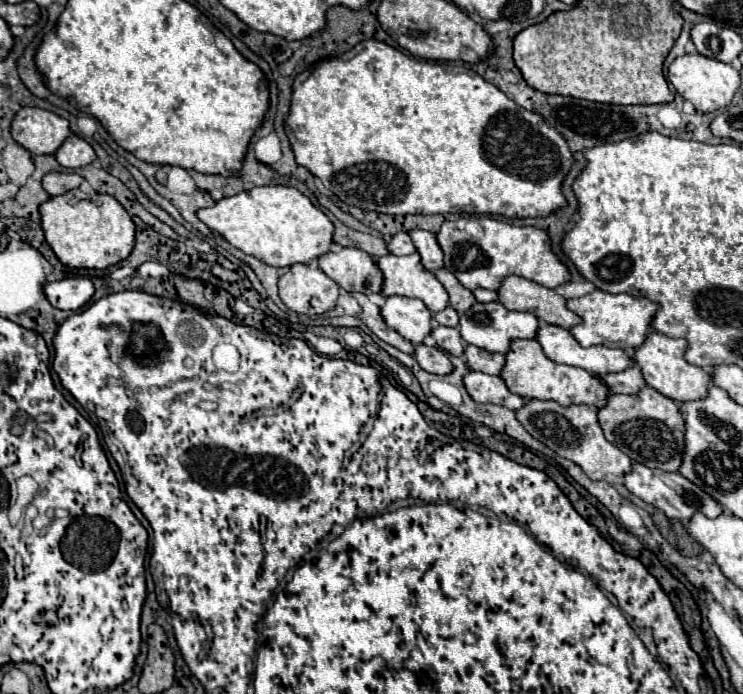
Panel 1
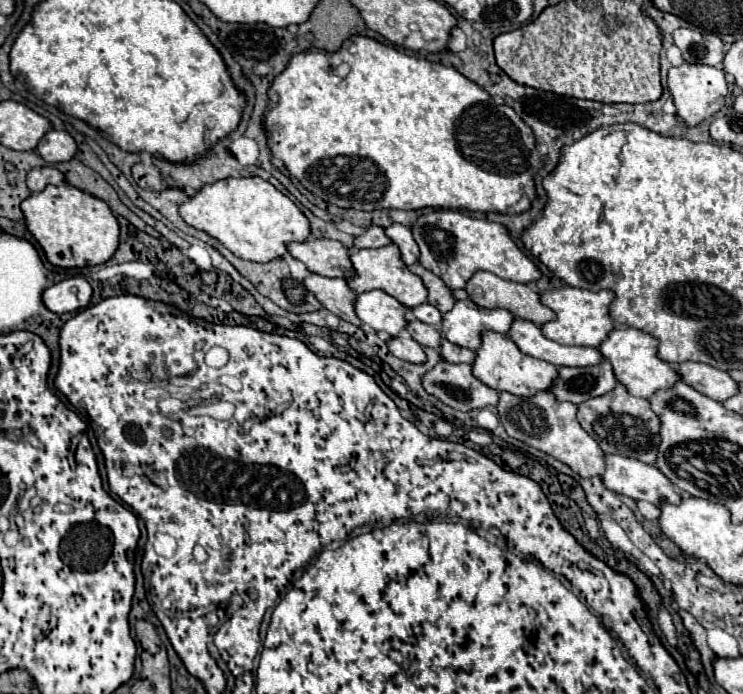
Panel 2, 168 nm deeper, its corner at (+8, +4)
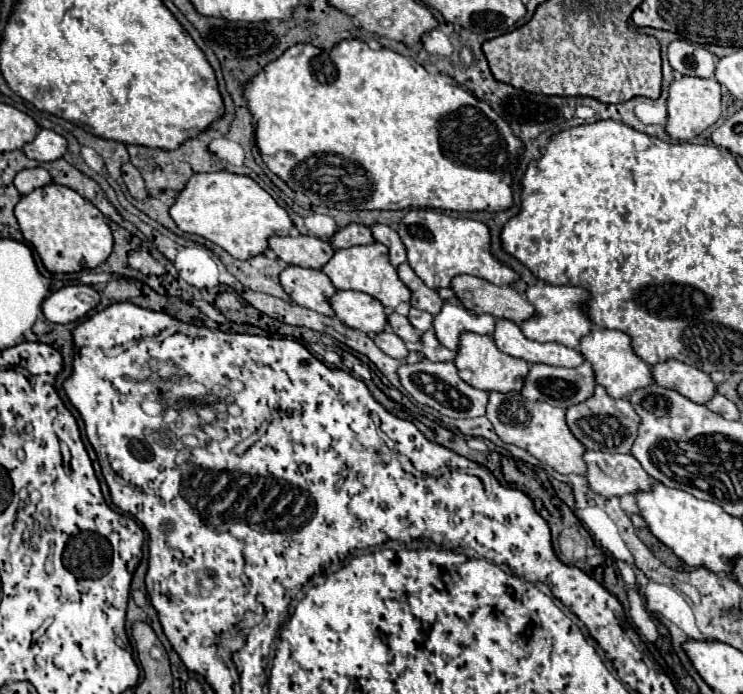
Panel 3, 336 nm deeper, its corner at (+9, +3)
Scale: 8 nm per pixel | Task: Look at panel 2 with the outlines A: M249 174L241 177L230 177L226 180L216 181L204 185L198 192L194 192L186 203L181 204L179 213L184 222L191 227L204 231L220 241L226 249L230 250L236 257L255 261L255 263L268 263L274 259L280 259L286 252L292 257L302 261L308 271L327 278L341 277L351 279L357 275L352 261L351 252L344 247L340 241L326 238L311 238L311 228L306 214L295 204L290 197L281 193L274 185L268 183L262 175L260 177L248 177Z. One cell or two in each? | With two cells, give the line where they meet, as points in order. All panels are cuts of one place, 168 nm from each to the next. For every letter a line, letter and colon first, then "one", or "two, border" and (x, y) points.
A: two, border (311, 238), (302, 242), (291, 242), (286, 247), (287, 251)

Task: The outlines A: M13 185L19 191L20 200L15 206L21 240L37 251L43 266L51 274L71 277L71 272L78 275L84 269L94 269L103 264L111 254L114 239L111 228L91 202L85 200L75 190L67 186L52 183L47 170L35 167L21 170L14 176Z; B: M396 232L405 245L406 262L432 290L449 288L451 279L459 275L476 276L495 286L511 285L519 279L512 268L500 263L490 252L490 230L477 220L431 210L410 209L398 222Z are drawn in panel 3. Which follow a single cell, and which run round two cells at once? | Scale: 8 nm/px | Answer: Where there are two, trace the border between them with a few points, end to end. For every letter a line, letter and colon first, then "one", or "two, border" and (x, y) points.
A: two, border (51, 183), (41, 185), (28, 193), (20, 195)
B: one

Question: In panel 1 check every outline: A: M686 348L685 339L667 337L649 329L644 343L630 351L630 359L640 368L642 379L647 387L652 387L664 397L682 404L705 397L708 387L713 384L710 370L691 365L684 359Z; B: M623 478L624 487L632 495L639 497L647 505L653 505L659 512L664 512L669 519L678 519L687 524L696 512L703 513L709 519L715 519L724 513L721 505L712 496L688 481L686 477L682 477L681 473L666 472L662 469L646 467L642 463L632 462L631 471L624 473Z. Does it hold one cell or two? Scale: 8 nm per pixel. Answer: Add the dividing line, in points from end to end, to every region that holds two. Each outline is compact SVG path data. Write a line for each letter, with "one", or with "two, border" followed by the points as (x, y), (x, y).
A: one
B: one

